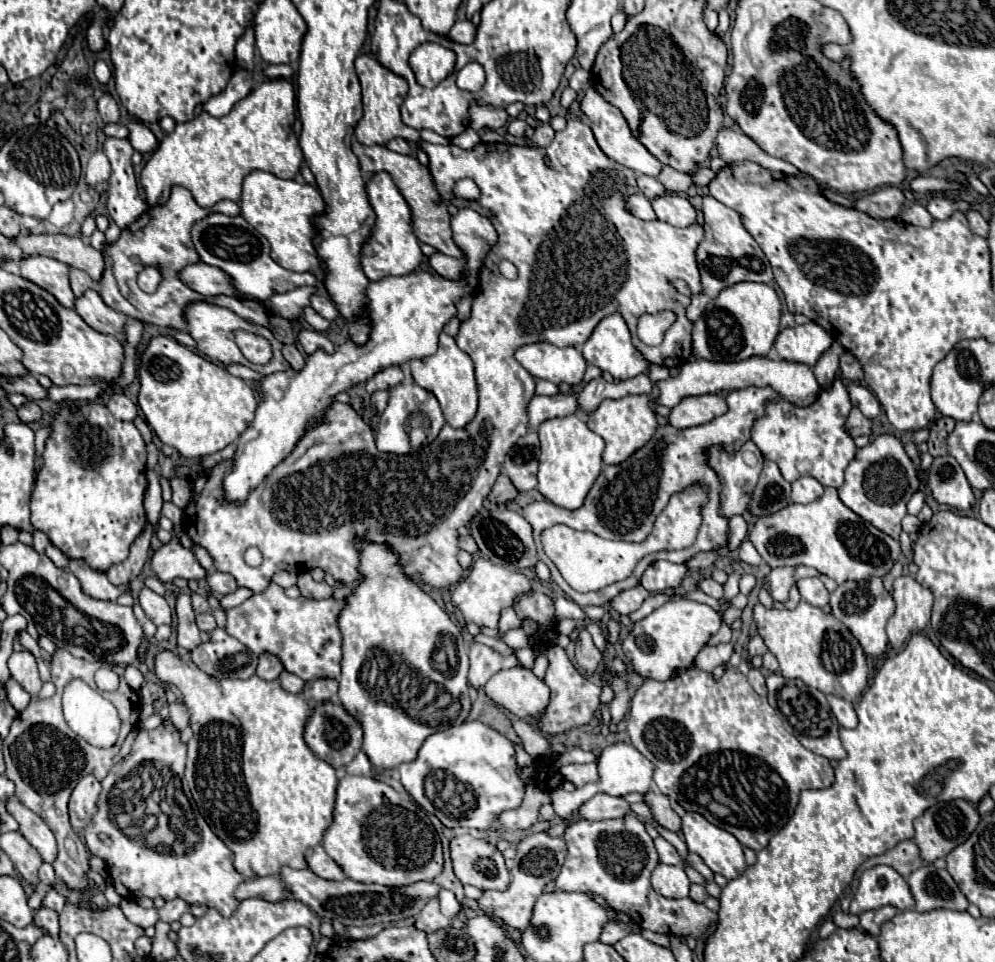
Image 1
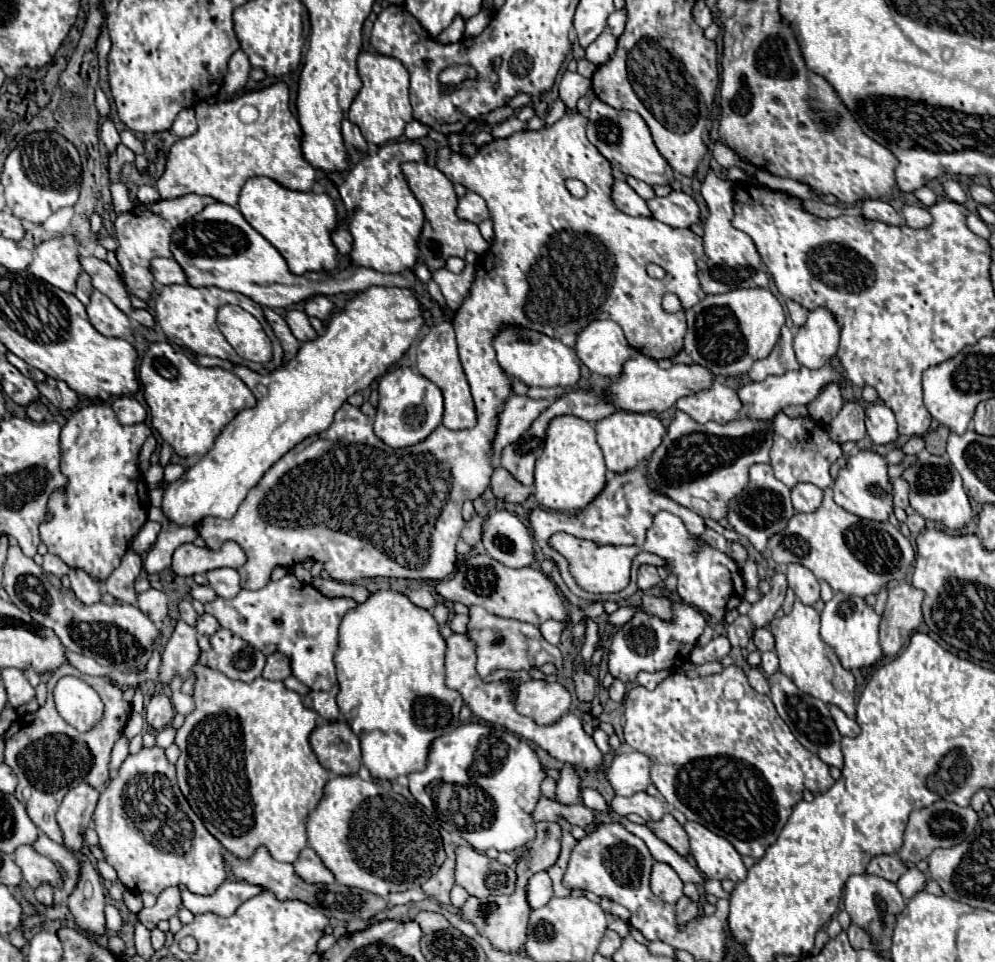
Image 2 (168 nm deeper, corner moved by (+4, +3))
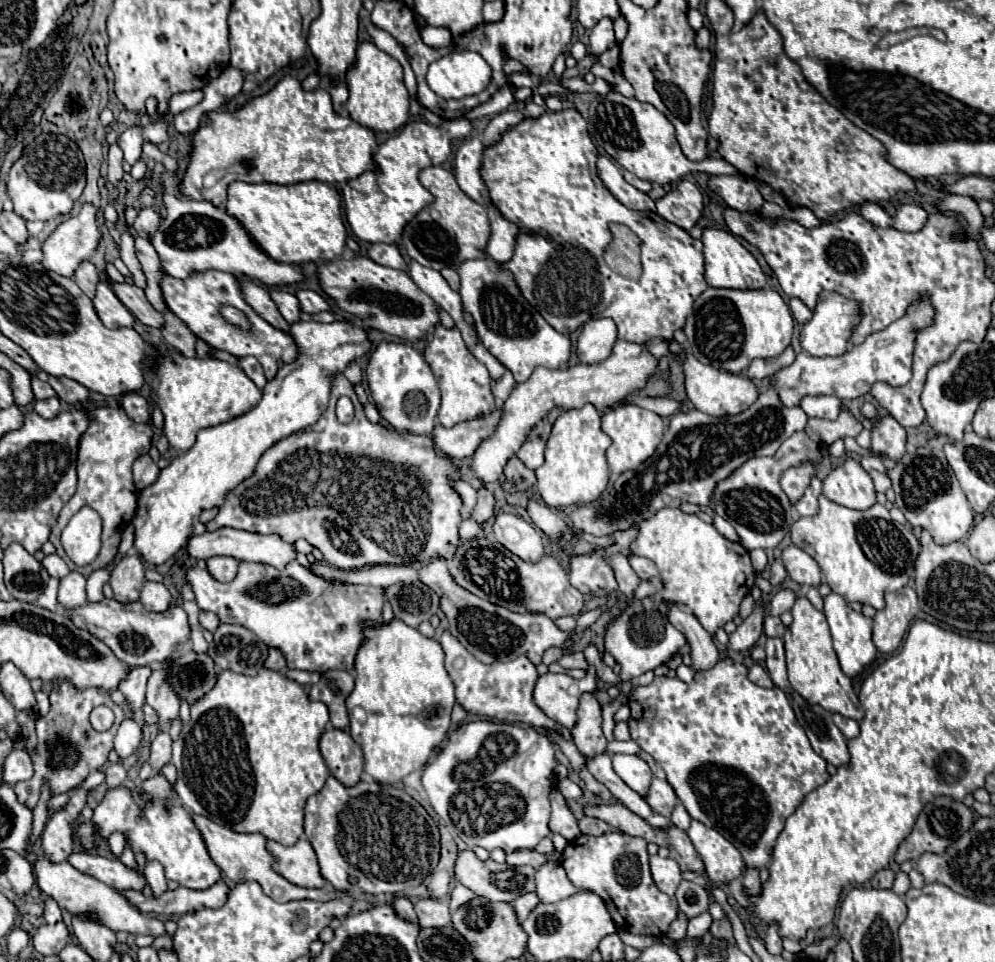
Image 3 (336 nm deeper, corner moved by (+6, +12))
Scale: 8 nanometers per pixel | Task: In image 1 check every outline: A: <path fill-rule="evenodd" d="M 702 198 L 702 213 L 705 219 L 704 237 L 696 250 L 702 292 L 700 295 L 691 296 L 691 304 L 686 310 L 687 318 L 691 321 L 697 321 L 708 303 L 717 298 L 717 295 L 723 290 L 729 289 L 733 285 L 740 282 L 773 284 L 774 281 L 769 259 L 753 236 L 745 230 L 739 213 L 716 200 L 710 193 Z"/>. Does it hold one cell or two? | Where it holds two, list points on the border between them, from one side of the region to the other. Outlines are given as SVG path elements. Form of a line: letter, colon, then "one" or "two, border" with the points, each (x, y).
A: one

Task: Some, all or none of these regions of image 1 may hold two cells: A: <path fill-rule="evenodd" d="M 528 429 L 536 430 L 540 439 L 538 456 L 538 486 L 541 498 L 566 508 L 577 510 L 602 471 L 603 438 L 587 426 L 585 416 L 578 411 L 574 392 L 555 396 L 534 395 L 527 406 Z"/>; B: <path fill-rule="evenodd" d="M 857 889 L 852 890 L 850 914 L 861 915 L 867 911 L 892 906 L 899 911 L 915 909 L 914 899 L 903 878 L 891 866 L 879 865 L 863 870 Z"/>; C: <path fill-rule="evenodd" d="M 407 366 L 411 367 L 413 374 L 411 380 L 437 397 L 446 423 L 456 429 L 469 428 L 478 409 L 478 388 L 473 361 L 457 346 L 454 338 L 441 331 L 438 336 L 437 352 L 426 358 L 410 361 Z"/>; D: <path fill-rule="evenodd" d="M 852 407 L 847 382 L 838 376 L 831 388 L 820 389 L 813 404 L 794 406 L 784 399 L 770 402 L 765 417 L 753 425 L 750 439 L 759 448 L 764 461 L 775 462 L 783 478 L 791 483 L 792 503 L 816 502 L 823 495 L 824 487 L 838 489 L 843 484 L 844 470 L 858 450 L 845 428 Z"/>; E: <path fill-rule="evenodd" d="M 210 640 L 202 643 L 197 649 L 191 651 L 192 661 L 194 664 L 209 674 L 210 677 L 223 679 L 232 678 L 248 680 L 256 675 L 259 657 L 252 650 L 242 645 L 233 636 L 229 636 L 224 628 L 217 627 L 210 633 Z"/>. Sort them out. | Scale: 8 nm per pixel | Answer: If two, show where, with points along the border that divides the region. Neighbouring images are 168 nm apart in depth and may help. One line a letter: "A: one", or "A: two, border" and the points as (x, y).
A: two, border (578, 412), (545, 419), (536, 429)
B: one
C: one
D: two, border (791, 483), (801, 475), (810, 475), (823, 487)
E: one

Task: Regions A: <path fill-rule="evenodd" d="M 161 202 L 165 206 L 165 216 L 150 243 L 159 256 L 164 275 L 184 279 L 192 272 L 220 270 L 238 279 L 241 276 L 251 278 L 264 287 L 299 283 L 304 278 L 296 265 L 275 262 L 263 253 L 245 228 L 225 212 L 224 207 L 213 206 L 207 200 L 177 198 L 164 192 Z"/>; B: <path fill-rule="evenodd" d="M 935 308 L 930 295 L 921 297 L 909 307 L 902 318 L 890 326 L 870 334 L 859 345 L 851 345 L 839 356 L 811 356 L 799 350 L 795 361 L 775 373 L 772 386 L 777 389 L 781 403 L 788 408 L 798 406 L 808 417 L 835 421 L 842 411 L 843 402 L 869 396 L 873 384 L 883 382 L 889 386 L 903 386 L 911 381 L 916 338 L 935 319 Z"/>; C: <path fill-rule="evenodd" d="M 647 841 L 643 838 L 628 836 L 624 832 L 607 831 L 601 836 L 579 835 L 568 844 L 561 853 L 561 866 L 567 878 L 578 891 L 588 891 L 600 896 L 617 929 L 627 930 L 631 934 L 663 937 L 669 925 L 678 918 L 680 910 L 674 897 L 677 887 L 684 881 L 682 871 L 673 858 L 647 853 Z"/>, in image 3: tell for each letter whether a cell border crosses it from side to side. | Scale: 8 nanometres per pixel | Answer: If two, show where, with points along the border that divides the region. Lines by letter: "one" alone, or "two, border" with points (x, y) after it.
A: one
B: two, border (843, 401), (831, 394), (806, 395), (797, 405)
C: two, border (650, 856), (648, 858), (648, 865), (650, 876), (654, 883), (662, 891), (673, 896)

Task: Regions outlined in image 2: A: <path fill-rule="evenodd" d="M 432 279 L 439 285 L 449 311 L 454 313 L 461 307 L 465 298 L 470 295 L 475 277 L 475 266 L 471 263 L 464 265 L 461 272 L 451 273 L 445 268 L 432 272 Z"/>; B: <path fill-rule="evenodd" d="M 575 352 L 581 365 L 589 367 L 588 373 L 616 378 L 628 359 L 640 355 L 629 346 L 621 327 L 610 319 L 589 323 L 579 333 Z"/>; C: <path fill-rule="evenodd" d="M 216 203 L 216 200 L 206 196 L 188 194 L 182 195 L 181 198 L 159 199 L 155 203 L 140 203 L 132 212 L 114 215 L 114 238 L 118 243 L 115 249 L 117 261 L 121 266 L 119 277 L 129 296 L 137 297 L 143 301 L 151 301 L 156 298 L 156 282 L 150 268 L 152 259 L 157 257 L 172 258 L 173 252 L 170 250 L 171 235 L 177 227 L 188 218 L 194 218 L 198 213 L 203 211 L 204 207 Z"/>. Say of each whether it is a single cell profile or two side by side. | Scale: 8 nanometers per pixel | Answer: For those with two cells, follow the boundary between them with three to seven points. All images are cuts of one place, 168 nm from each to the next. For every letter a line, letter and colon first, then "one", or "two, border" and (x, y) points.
A: one
B: one
C: one

